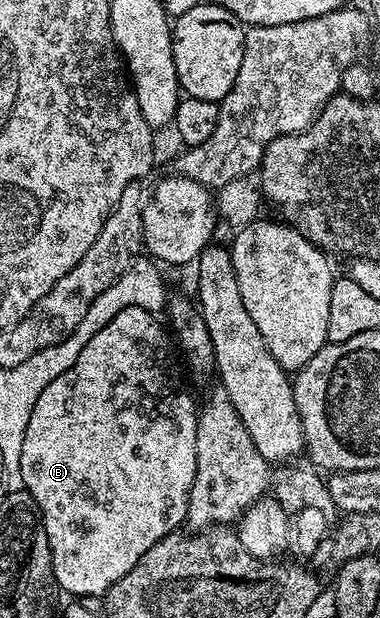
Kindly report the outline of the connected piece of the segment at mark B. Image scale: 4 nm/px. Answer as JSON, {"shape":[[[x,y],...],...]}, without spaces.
{"shape":[[[122,308],[118,316],[114,316],[78,352],[78,360],[58,376],[58,380],[50,380],[42,396],[38,396],[38,404],[34,404],[34,412],[30,412],[30,424],[26,424],[26,440],[22,440],[22,480],[24,489],[34,500],[40,509],[40,518],[46,528],[46,540],[50,544],[50,560],[52,561],[52,575],[57,587],[68,594],[76,594],[77,599],[99,598],[154,544],[161,542],[166,535],[179,531],[185,525],[188,516],[188,497],[190,488],[194,484],[194,472],[196,471],[196,416],[198,402],[188,395],[184,382],[180,379],[180,370],[176,367],[178,354],[174,349],[173,339],[160,327],[160,322],[155,313],[142,308]]]}

